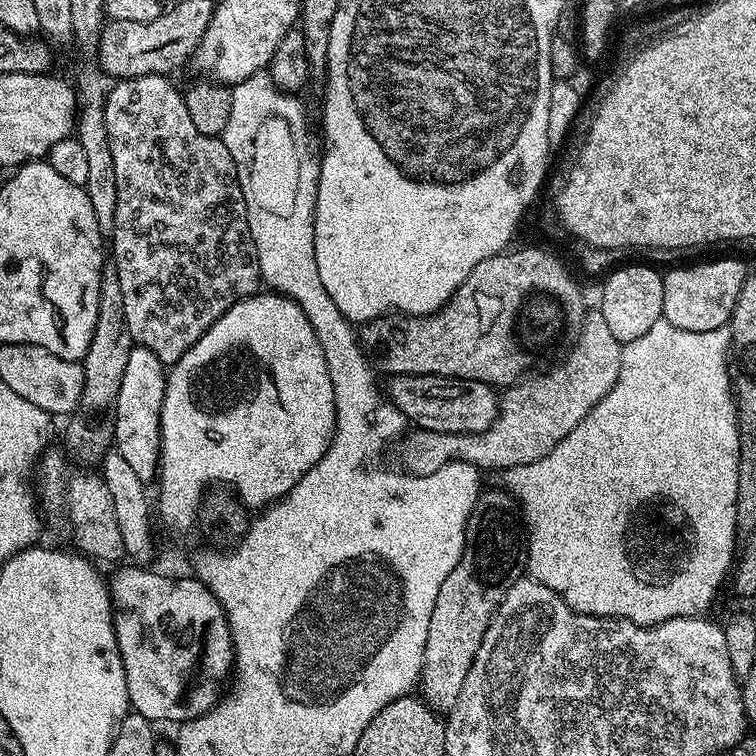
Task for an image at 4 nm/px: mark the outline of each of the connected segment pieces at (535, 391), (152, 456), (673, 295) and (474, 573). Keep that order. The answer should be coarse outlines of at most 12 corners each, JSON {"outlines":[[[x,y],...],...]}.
{"outlines":[[[585,315],[561,368],[499,397],[476,436],[419,431],[413,469],[546,458],[618,382],[621,347]],[[133,346],[114,448],[146,482],[160,470],[166,365]],[[708,260],[663,273],[663,319],[705,332],[731,321],[746,271]],[[480,492],[438,590],[418,688],[451,710],[528,567],[521,506]]]}

